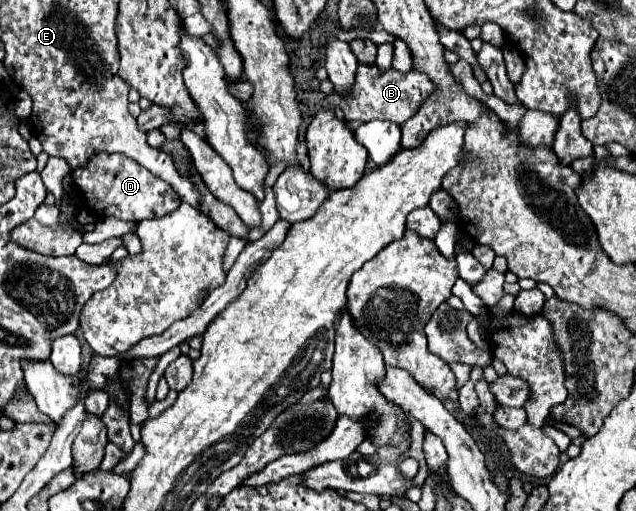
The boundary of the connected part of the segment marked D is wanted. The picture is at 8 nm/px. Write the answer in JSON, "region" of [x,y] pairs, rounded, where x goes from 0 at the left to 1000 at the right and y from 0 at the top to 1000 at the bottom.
{"region":[[[149,299],[137,323],[112,335],[112,350],[131,401],[149,421],[181,421],[193,432],[225,432],[256,425],[285,397],[266,358],[247,350],[215,315],[190,299]]]}

